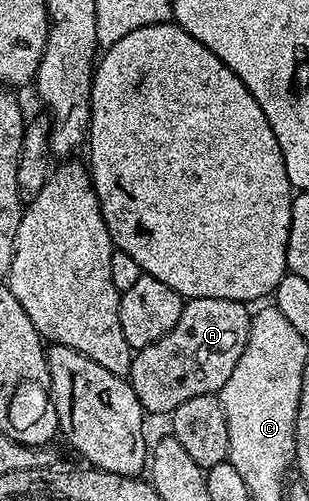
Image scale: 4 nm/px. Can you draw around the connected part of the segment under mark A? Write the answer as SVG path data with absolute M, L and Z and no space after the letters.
M192 298L183 305L176 328L148 344L130 359L128 381L147 415L170 416L178 405L196 396L215 394L228 384L236 360L250 335L252 310L245 302Z

